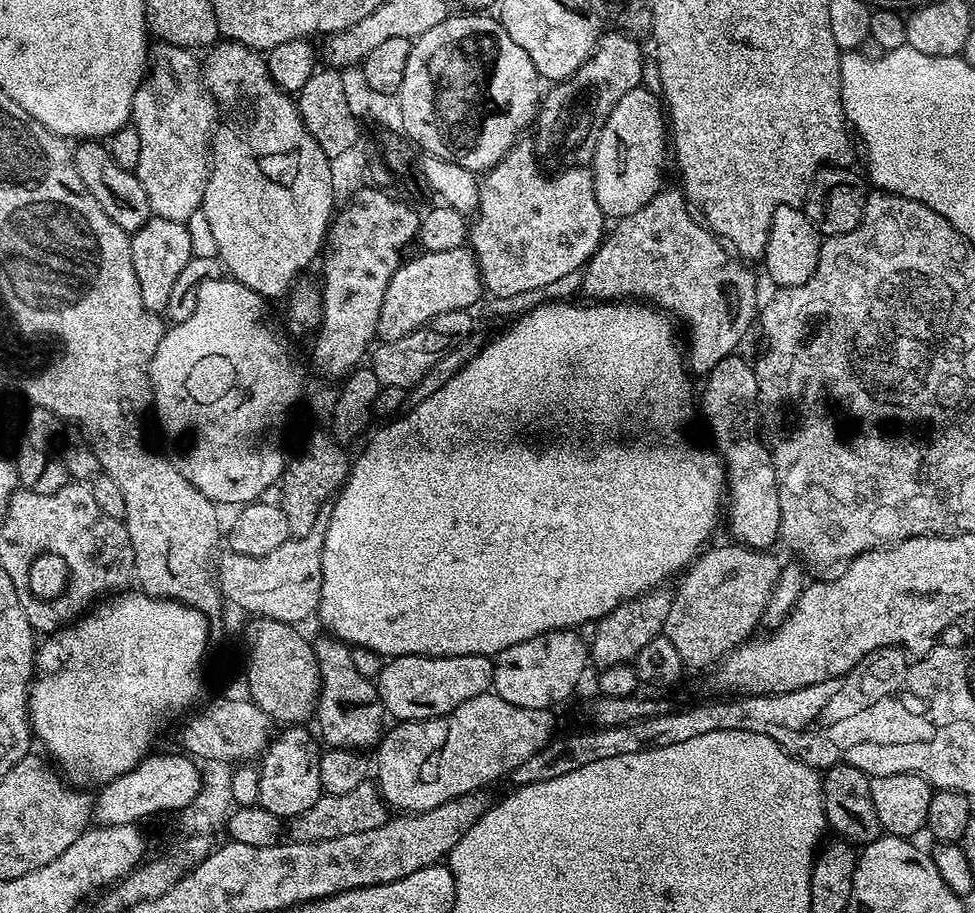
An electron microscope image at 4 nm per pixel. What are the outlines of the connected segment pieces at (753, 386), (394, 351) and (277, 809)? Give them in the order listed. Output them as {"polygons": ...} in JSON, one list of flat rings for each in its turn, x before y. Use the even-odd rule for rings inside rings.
{"polygons":[[[733,354,722,358,722,362,718,362,718,366,714,366,714,370,707,373,705,380,708,381,704,384,704,416,712,427,712,436,717,444,715,447,726,469,726,516,728,512,732,532,741,545,757,550,771,549,771,544,780,536,780,485,769,449,764,449,756,441,755,408,760,400,756,369,751,363,747,364,740,354]],[[450,310,446,314,430,318,420,328,415,328,402,338,377,343,370,352,372,373,382,386,398,386,405,390,414,387,426,374,426,370,438,362,438,358,446,355,471,333,468,331,472,328,472,314,468,310]],[[288,726,275,737,274,743,265,751,259,761,260,791,259,807,270,810,270,814,281,818,295,818,306,814,314,802,322,795,318,782,318,762,320,752,312,741,312,736,304,726],[280,736,280,737,279,737],[276,744,276,745,275,745]]]}

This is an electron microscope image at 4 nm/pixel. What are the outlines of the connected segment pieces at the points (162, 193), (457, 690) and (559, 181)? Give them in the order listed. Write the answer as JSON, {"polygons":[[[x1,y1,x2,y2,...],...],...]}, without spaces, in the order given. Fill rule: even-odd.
{"polygons":[[[163,42,153,43,146,75,141,79,140,89,132,99,130,124,138,130,138,158,134,175,144,191,144,197,148,199,149,209,162,220,186,222,190,214,201,211,204,203,204,183,208,180,210,167,206,155,206,133,209,131,212,112,214,116,214,101,202,83,201,65,192,55,187,48]],[[398,656,389,659,375,681,384,711,393,721,429,720,435,716,445,716,454,711,462,702,478,698,492,688,493,661,486,656]],[[515,146,493,168,489,168,487,172,483,173,482,179,479,181,480,197,476,203,476,211,474,213,476,221,473,224,471,221,470,227,467,229,466,240,470,245,472,255,476,258,476,265,480,268,480,283,487,291,488,288,492,291,490,293,493,297,516,295,522,293,522,291,535,292,537,288,544,288,558,279,569,277,572,271,579,271,589,258,596,253,597,248,600,247,600,241,605,235,606,224,604,228,604,223,606,223,606,217,596,202,591,171,587,167,568,168,561,176,543,176,540,173,539,166,541,167,531,147,522,148,522,146]]]}

